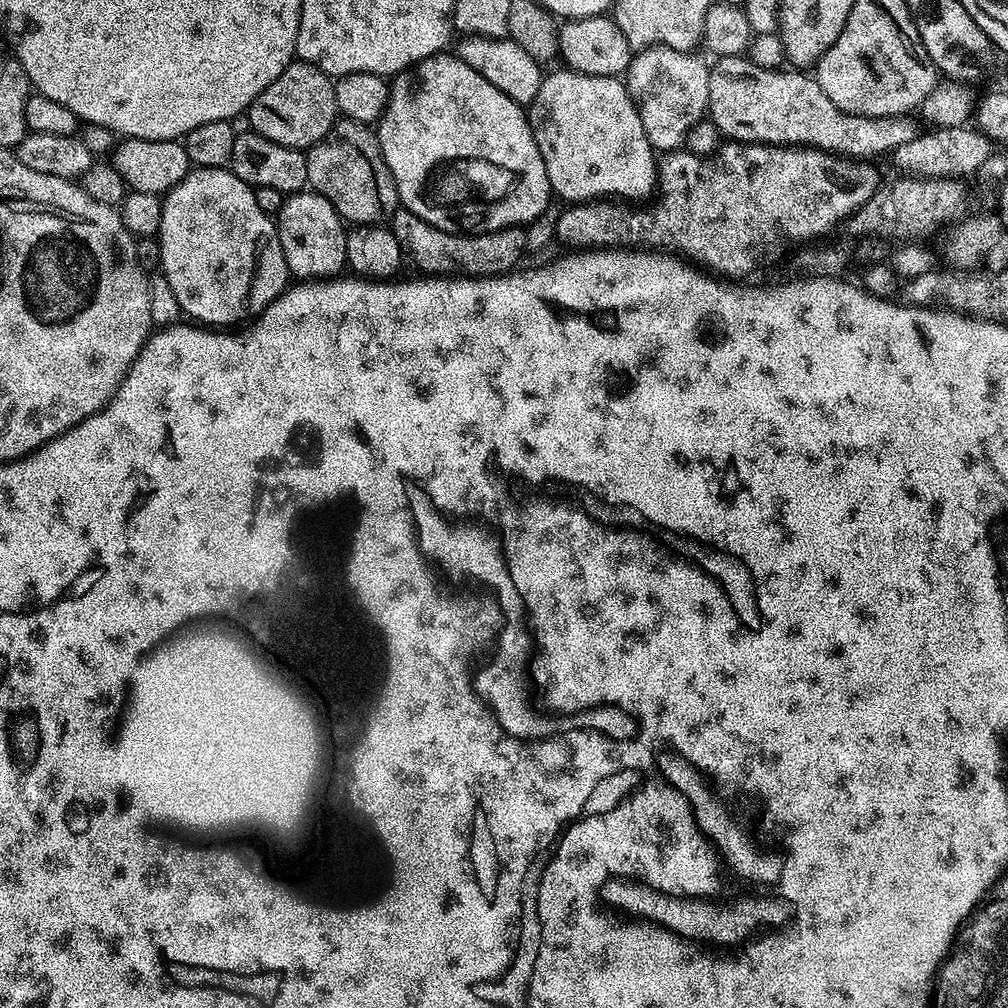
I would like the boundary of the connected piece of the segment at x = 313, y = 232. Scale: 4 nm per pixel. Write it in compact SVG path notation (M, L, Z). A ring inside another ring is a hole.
M311 190L293 192L285 199L282 210L275 213L274 219L286 266L297 281L331 280L343 273L340 271L345 271L348 262L346 224L325 196Z

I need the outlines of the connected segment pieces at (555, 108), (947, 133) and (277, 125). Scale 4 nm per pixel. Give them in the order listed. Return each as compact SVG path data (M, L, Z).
M563 70L564 72L552 72L541 79L540 85L538 86L538 94L532 99L532 103L527 105L526 111L528 113L528 125L530 130L534 134L534 142L538 146L538 150L542 154L542 162L546 162L546 178L550 178L550 186L552 187L553 193L557 197L561 196L562 199L568 200L564 202L571 202L572 204L583 204L585 202L596 202L601 198L608 198L604 196L621 196L624 200L640 200L643 196L653 195L654 189L658 184L658 156L654 151L652 144L646 138L646 130L642 126L642 118L640 117L640 111L636 108L635 102L632 100L632 94L628 91L628 85L623 79L617 78L615 76L591 76L590 74L582 74L581 72L573 72L571 70Z
M970 126L924 131L917 134L912 141L897 146L890 153L890 159L904 171L901 173L905 177L925 180L960 180L965 178L964 176L972 178L994 152L993 141Z
M287 64L282 74L278 74L262 94L252 99L247 112L252 131L262 138L270 138L270 142L278 142L282 146L307 150L318 143L338 119L333 77L313 64Z

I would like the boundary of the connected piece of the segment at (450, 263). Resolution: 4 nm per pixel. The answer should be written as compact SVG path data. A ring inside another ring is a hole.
M403 206L397 208L395 214L392 215L390 227L394 238L398 238L400 243L400 251L405 257L408 256L421 268L421 273L427 274L432 278L481 278L483 276L502 276L517 267L516 264L524 256L524 251L528 248L528 236L523 227L511 226L512 228L500 228L504 226L496 226L493 232L477 231L475 234L467 232L447 232L446 230L438 230L438 226L434 226L430 222L426 222L422 218L418 218L418 214L414 214L409 208Z

